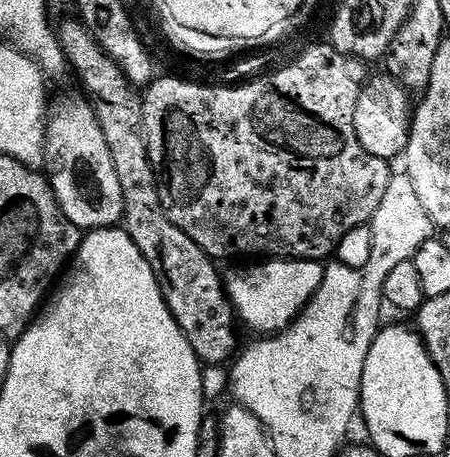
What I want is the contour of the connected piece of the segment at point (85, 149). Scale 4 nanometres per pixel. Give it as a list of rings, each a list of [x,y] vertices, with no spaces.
[[[85,97],[53,99],[46,120],[46,139],[42,149],[44,173],[50,180],[50,187],[58,201],[58,207],[76,224],[79,230],[89,232],[99,230],[101,226],[118,226],[122,220],[124,196],[120,196],[120,180],[116,168],[112,165],[112,155],[108,153],[108,144],[104,141],[104,132],[100,132],[100,120],[96,120],[94,109]]]

